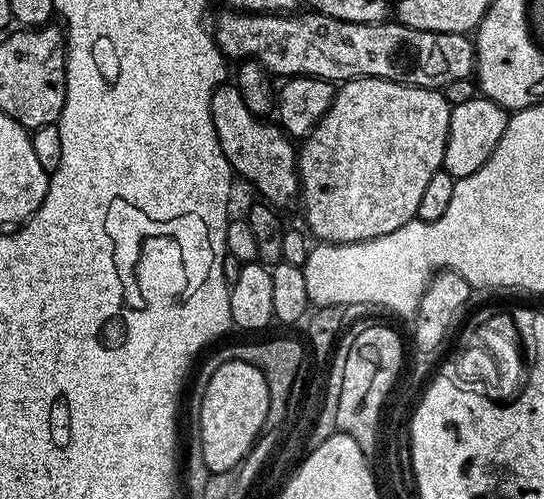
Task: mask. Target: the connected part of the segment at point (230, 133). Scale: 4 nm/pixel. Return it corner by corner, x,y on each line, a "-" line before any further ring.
221,84
217,86
210,100
210,116
214,120
214,132
218,136
218,144
222,144
222,152
226,160
232,165
233,171
240,174
257,190
261,199
272,204
288,202
298,194
298,150
290,141
287,134
279,125
272,126
263,117
257,116
246,108
246,100
242,100
239,88
234,84

